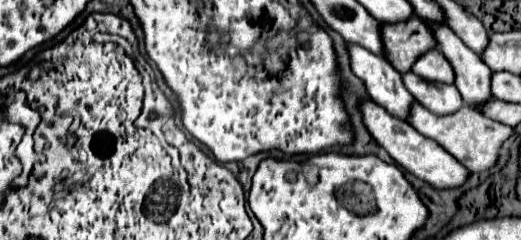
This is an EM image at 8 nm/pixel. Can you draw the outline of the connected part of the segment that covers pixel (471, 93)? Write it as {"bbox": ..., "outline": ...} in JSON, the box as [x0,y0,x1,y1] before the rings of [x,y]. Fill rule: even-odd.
{"bbox":[428,22,492,108],"outline":[[[428,22],[428,26],[436,32],[440,52],[450,60],[456,72],[454,84],[462,94],[464,104],[470,108],[480,108],[480,102],[490,102],[492,92],[488,90],[488,78],[492,78],[492,70],[484,66],[484,60],[478,58],[476,52],[468,50],[448,26],[432,22]]]}

